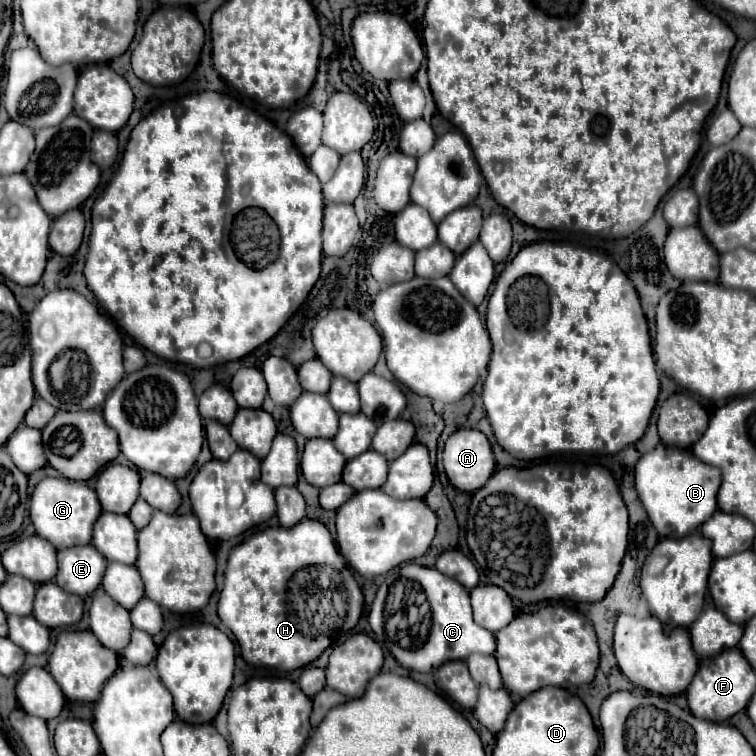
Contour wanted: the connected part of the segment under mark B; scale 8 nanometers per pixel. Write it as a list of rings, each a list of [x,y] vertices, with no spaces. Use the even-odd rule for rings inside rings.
[[[660,443],[638,459],[634,475],[638,497],[662,537],[670,537],[674,531],[678,537],[684,537],[694,527],[698,529],[716,511],[716,495],[722,481],[720,471],[718,467],[702,463],[686,449],[674,449]]]

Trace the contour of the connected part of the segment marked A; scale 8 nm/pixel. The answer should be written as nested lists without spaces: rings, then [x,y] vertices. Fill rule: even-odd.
[[[458,429],[444,445],[444,469],[460,491],[480,489],[494,473],[494,455],[486,435],[478,429]]]

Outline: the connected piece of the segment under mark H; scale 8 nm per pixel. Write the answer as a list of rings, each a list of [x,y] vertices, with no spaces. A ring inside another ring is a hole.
[[[302,519],[294,527],[266,528],[230,551],[218,617],[234,633],[246,663],[294,671],[318,659],[340,635],[354,629],[362,615],[362,605],[364,595],[338,553],[330,531],[320,521]]]

